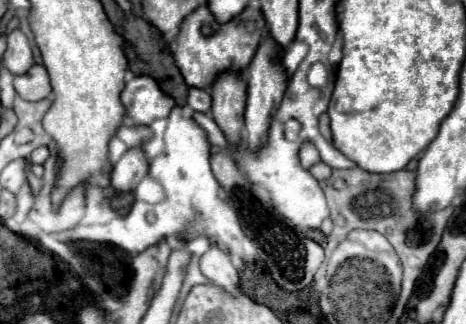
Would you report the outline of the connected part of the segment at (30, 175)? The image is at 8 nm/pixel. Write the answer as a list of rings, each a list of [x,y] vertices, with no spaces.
[[[30,157],[26,161],[28,161],[28,167],[26,167],[27,179],[24,181],[24,185],[27,185],[28,180],[32,197],[34,197],[34,201],[36,201],[36,197],[38,197],[40,191],[44,189],[44,179],[42,179],[42,177],[46,175],[46,169],[44,169],[44,164],[32,164]]]

